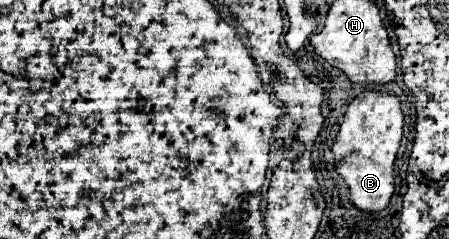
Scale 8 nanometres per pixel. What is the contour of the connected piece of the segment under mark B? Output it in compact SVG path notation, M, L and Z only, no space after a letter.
M363 90L349 104L339 134L333 142L333 156L339 174L349 188L349 200L365 212L383 210L393 196L395 156L403 138L403 110L399 96L379 90Z

